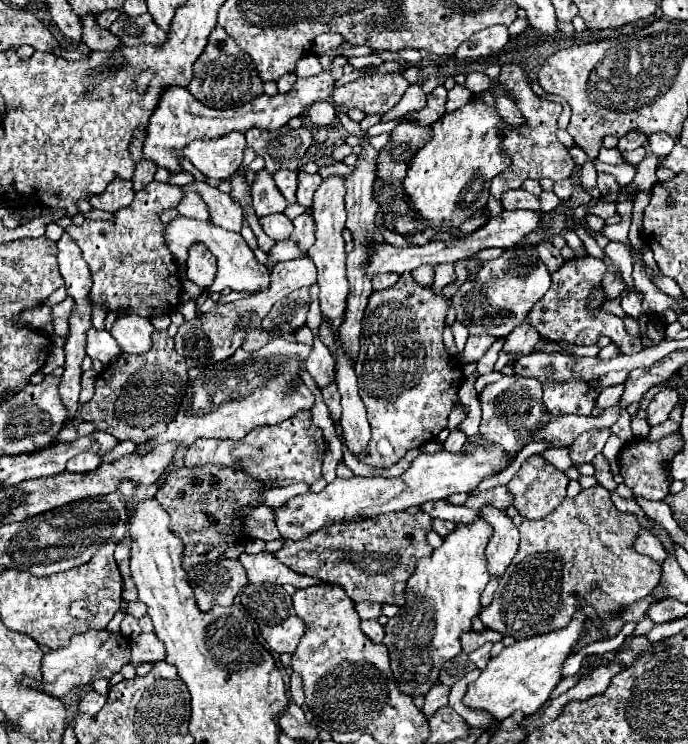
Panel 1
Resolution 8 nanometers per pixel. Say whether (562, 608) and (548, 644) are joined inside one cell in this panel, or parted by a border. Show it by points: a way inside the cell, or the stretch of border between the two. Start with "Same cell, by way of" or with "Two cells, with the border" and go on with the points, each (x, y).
Two cells, with the border (522, 639), (563, 630), (568, 624), (572, 623), (574, 614), (577, 614), (577, 611), (582, 606), (590, 606)

